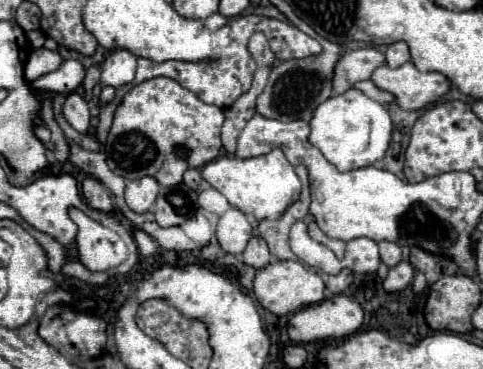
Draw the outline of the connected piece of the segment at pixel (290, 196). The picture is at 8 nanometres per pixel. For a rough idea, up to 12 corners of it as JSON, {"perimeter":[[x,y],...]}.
{"perimeter":[[280,149],[224,155],[200,173],[258,221],[282,217],[302,187]]}

